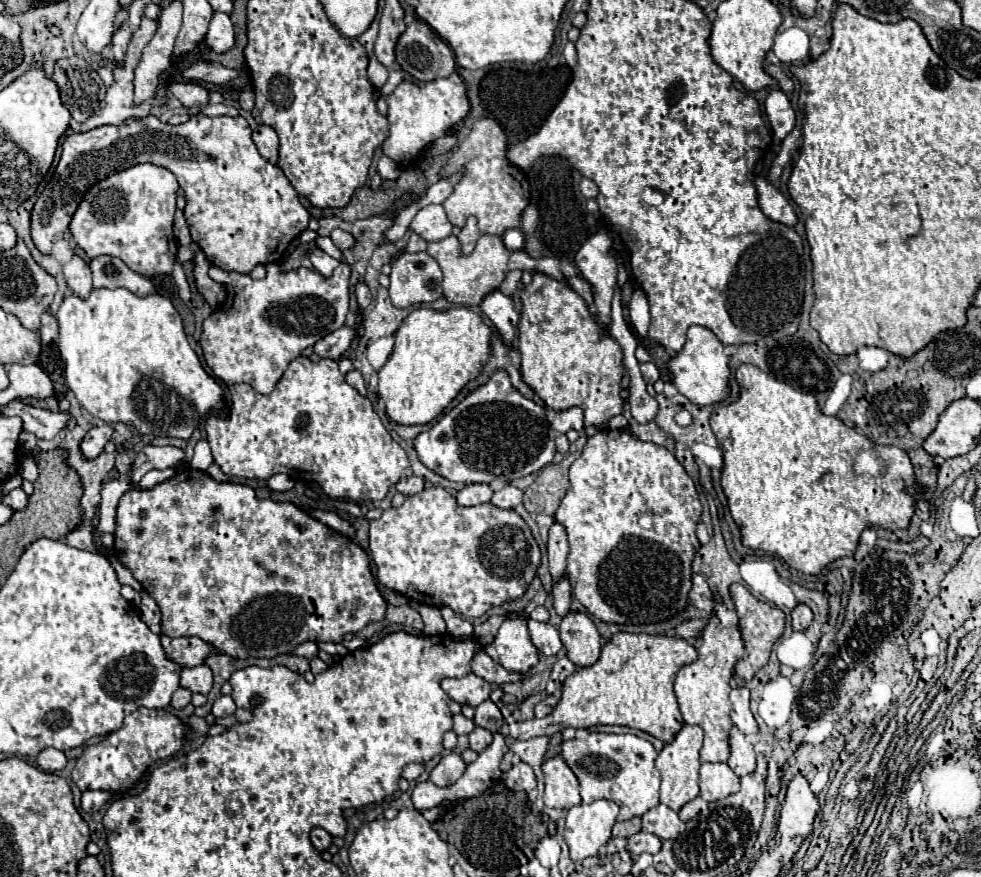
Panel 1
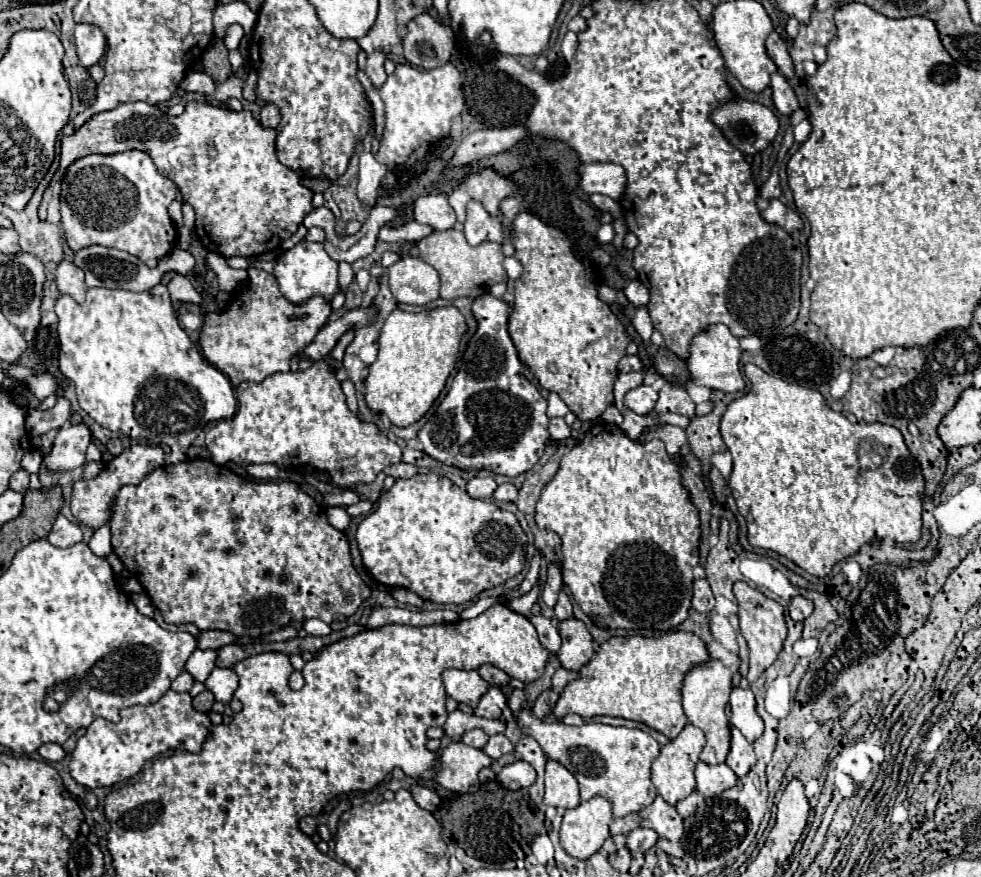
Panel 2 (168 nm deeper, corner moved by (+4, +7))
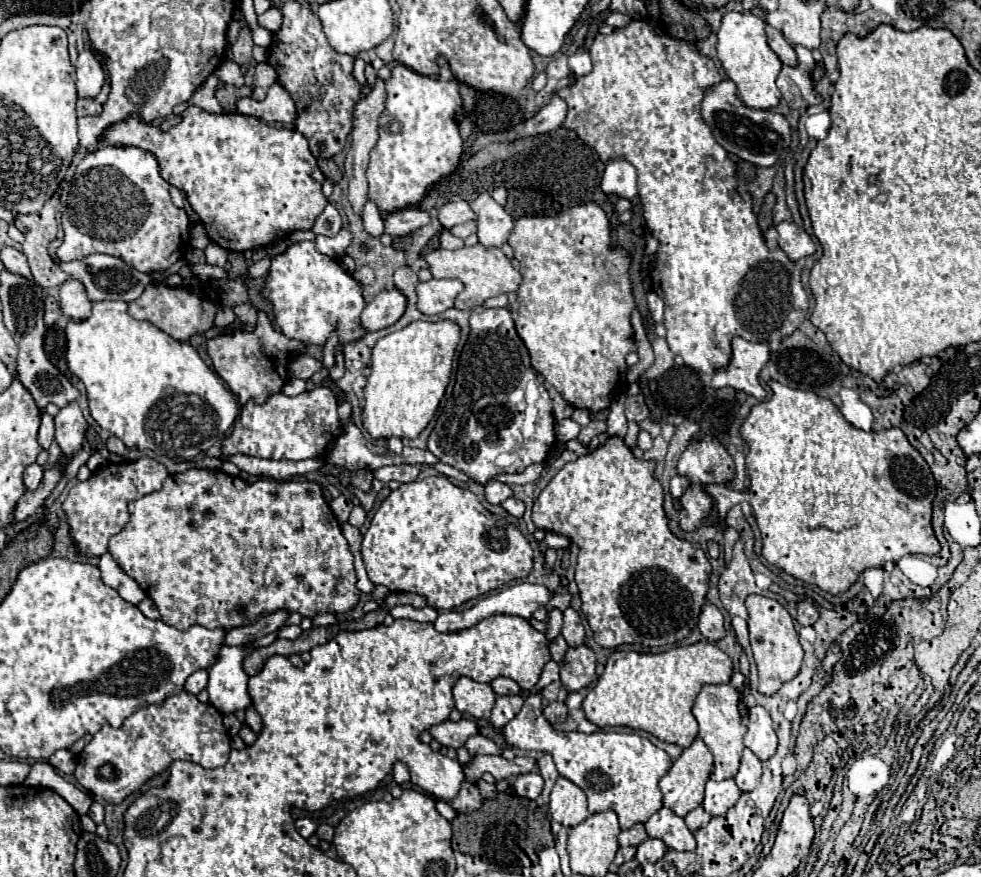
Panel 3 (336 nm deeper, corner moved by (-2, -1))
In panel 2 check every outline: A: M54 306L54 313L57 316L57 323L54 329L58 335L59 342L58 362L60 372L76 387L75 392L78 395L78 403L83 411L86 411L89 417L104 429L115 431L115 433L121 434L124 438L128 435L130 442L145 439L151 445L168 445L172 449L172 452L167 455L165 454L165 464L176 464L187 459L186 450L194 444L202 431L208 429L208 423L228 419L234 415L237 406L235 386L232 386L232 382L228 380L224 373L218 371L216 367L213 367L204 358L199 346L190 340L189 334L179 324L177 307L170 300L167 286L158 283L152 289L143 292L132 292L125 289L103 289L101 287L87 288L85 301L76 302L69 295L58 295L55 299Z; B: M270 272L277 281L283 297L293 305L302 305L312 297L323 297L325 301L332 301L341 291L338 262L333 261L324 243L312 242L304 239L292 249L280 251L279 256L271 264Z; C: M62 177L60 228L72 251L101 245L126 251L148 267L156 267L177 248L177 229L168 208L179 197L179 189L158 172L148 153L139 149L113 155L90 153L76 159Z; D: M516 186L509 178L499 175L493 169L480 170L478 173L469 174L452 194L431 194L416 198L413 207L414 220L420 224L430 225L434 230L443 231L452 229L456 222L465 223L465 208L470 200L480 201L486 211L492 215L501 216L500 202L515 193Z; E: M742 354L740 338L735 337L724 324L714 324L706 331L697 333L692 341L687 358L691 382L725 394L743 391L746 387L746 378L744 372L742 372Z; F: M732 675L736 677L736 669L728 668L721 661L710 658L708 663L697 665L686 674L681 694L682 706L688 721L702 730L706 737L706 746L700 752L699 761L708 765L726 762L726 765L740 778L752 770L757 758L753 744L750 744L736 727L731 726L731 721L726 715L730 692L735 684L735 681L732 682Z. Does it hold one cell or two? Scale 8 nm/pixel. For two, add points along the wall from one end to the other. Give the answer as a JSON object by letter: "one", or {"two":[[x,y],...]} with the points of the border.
{"A":"one","B":"one","C":"one","D":{"two":[[447,194],[448,203],[454,211],[457,221]]},"E":"one","F":{"two":[[731,726],[730,745],[725,761]]}}

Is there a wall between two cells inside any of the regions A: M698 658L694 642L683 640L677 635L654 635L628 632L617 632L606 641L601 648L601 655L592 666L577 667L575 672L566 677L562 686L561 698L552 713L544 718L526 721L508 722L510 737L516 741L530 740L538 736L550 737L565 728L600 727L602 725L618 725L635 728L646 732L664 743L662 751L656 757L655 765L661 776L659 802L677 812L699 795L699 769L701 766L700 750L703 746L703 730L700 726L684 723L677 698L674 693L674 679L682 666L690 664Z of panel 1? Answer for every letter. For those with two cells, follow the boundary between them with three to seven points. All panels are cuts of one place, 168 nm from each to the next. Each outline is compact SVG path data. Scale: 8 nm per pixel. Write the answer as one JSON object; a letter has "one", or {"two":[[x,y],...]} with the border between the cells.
{"A":{"two":[[684,723],[673,735],[673,738],[664,743]]}}

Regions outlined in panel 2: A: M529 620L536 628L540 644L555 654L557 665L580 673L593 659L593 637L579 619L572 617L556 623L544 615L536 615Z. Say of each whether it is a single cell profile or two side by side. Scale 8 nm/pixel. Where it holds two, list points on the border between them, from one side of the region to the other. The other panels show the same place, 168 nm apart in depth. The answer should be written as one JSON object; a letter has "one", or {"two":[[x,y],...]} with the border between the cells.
{"A":{"two":[[556,623],[560,638],[560,645],[556,654]]}}

